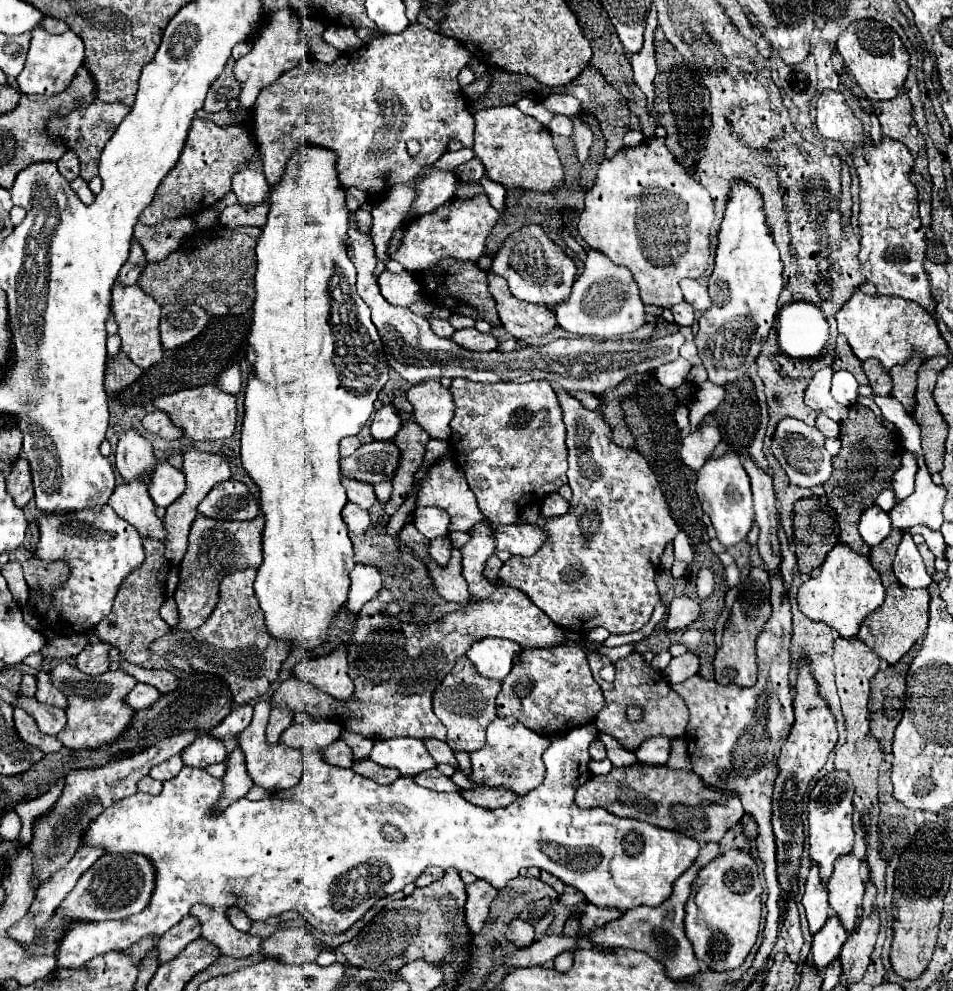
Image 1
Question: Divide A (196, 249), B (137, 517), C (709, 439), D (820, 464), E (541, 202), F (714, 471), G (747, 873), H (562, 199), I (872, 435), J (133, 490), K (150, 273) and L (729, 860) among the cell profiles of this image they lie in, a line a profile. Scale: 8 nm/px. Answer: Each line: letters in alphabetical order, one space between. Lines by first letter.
A K
B J
C
D
E H
F
G L
I

